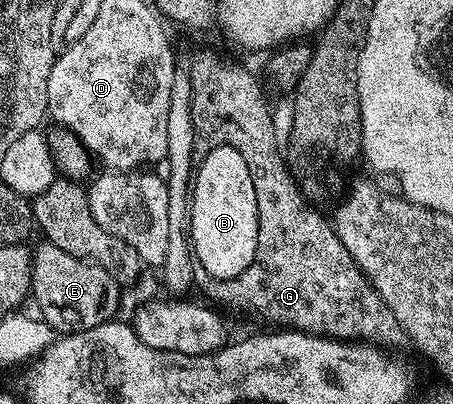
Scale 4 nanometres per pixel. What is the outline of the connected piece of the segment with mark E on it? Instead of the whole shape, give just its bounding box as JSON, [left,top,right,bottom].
[31,242,121,334]

